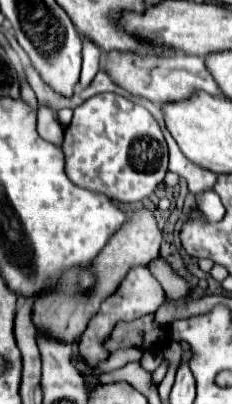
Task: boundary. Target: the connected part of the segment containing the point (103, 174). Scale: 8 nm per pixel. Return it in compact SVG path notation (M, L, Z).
M109 92L97 94L75 108L73 120L65 130L63 154L65 172L73 184L87 188L91 192L105 194L109 200L117 202L139 202L151 196L155 192L155 186L163 182L167 172L167 142L163 138L159 124L143 106L137 106L131 100Z

